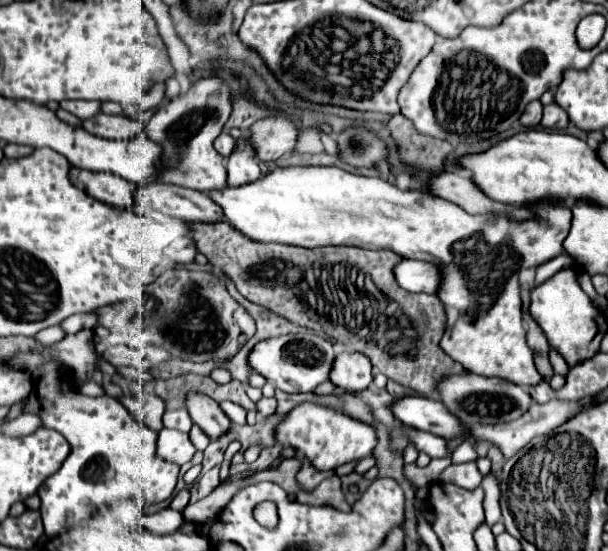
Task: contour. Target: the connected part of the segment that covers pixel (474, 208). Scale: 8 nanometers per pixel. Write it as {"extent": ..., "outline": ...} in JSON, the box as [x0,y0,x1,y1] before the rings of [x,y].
{"extent":[431,172,537,222],"outline":[[[445,172],[437,178],[431,180],[431,188],[433,188],[433,194],[439,196],[439,198],[445,198],[445,200],[451,200],[453,204],[459,204],[465,212],[469,214],[483,214],[483,216],[505,216],[513,222],[523,222],[523,220],[533,220],[537,218],[537,214],[533,216],[533,210],[529,208],[517,208],[517,206],[509,206],[509,204],[501,204],[497,200],[491,200],[475,182],[473,178],[467,178],[467,176],[461,176],[461,174],[455,174],[455,172]]]}

